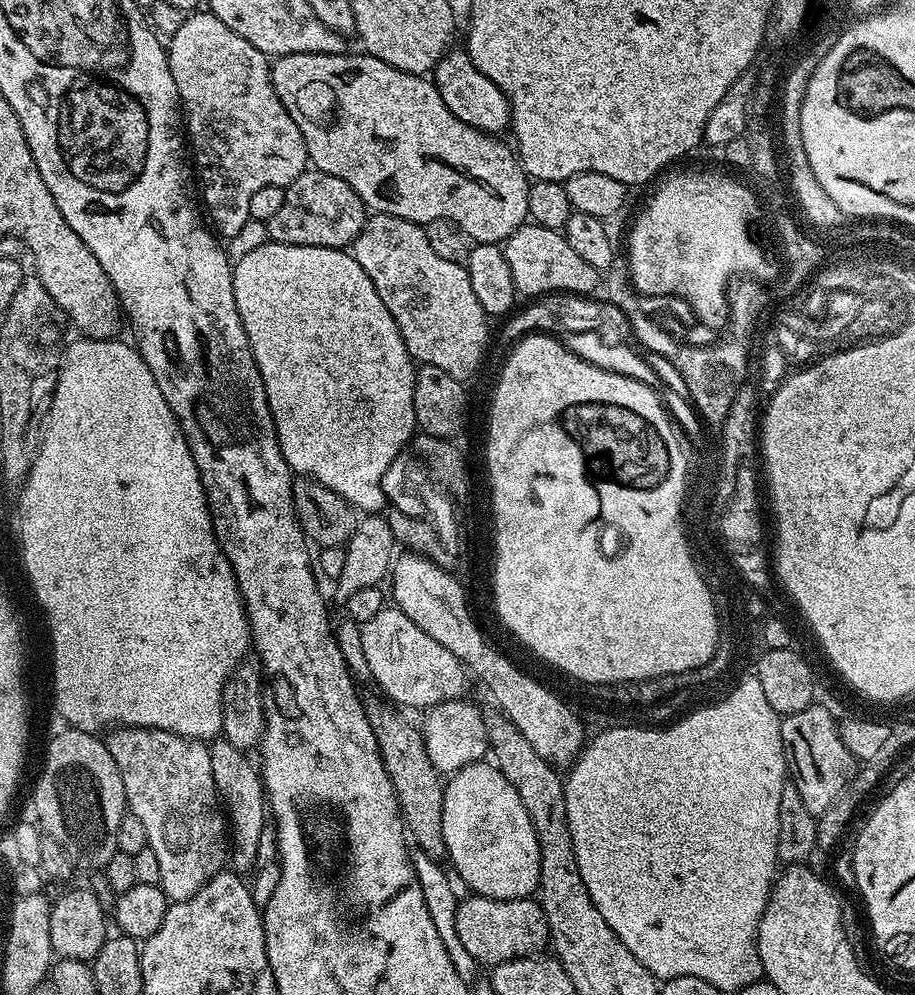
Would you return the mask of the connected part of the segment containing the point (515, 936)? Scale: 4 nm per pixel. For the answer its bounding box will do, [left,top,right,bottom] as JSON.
[455,894,550,966]

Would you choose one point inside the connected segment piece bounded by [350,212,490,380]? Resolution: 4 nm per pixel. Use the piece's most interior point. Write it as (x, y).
(439, 317)

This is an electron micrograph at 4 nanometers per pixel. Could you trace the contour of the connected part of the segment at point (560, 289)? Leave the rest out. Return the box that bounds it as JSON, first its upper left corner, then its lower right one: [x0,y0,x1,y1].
[502,222,601,298]

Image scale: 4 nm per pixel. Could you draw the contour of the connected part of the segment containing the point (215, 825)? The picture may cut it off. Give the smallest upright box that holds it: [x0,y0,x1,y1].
[106,727,230,902]

